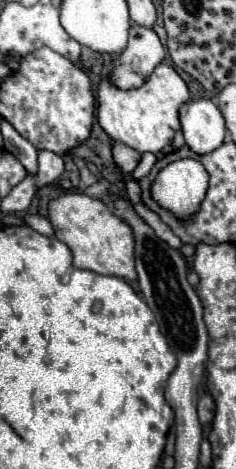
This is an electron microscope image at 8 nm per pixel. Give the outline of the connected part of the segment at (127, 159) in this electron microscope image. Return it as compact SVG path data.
M114 143L114 147L112 147L112 155L114 155L114 161L122 167L124 173L132 173L132 171L136 169L140 157L142 157L138 151L134 151L132 147L122 145L122 143Z

